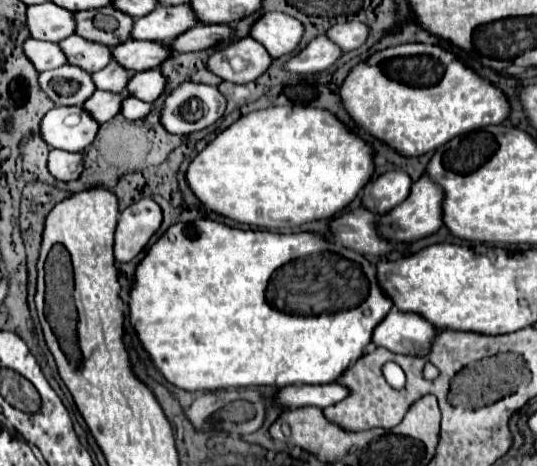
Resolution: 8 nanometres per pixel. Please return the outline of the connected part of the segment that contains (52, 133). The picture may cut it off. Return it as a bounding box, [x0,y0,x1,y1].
[40,107,100,151]

